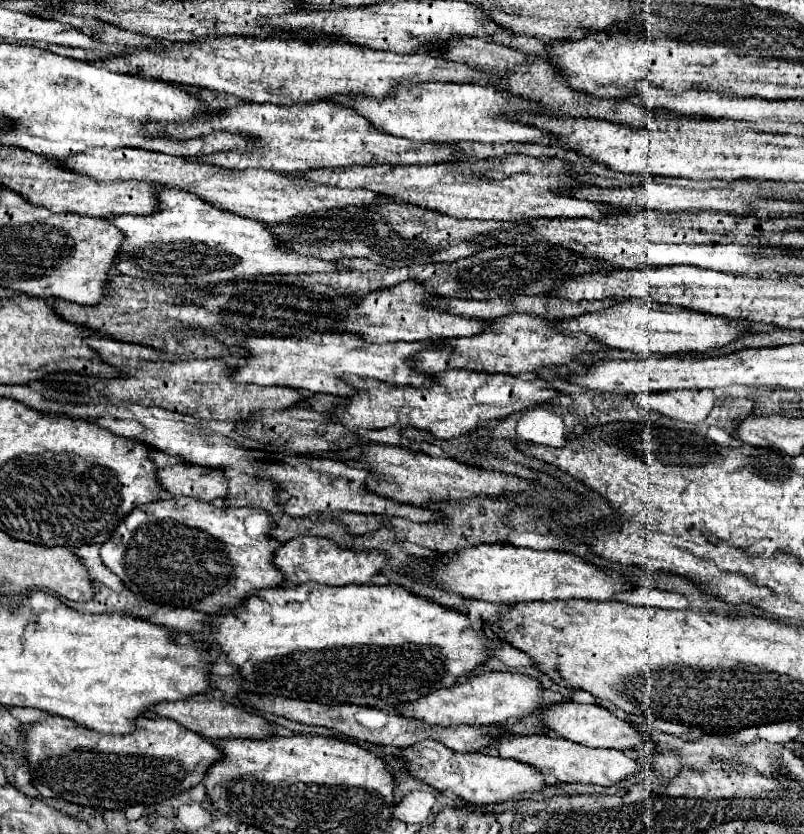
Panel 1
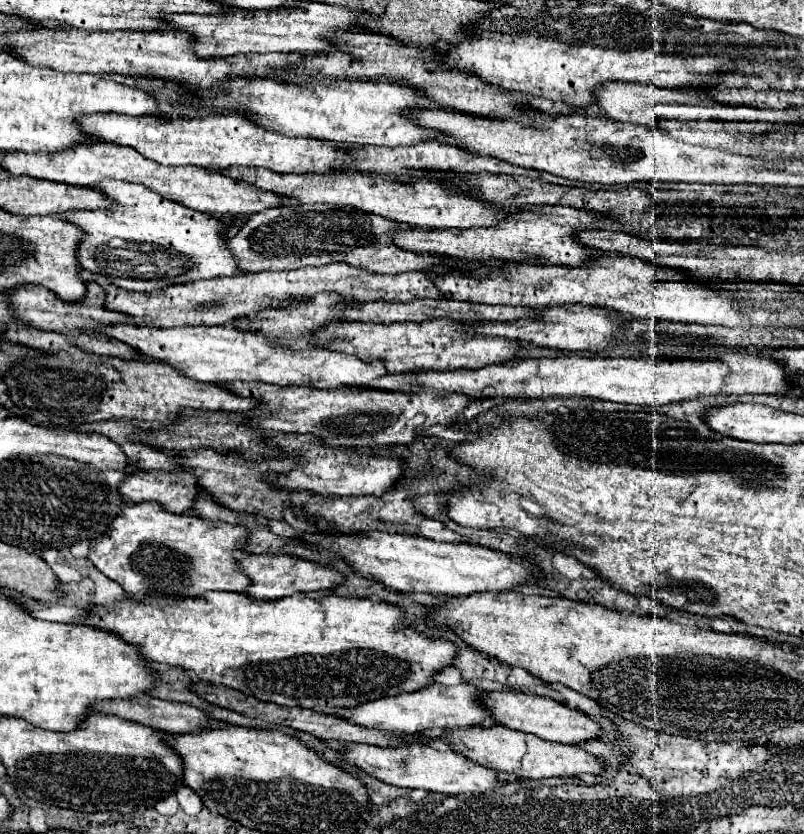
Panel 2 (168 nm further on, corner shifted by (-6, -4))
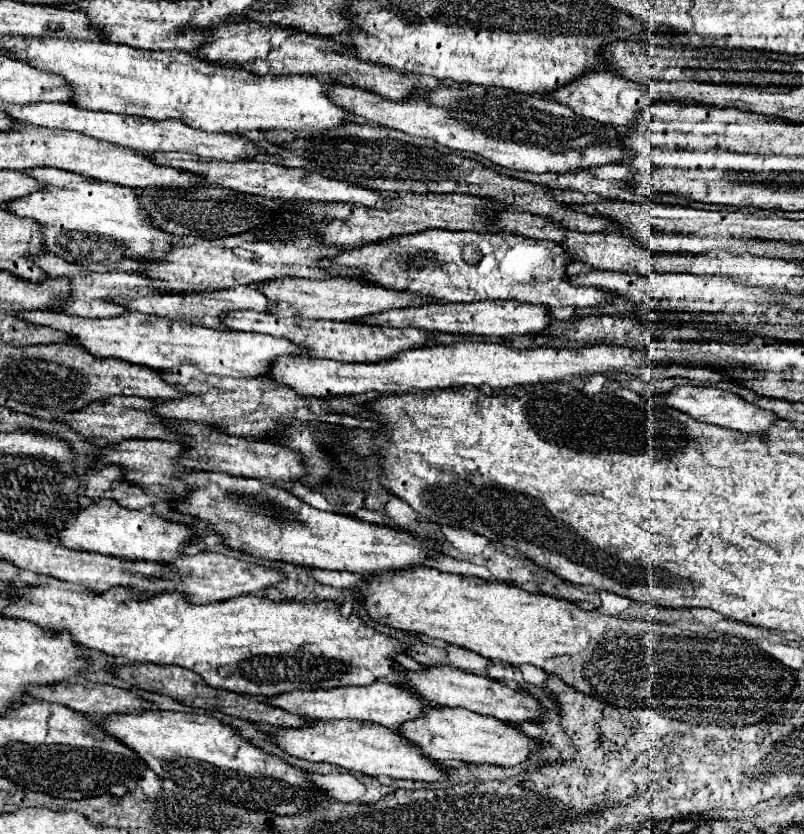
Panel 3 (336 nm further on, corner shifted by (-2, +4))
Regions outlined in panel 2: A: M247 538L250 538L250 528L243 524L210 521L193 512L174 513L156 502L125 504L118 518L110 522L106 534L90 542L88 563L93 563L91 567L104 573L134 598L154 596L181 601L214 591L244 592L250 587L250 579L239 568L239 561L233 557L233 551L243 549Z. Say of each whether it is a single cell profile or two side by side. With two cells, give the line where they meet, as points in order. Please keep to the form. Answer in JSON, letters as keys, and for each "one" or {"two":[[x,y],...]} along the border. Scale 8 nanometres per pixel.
{"A":"one"}

